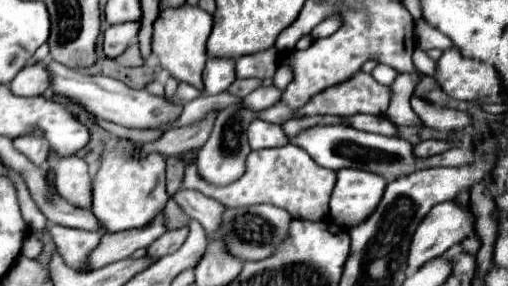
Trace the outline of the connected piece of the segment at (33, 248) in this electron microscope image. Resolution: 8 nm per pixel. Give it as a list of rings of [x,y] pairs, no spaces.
[[[30,234],[30,236],[24,240],[24,244],[22,244],[22,254],[28,256],[28,258],[38,258],[40,252],[42,252],[42,242],[40,242],[40,238],[36,238],[34,234]]]

